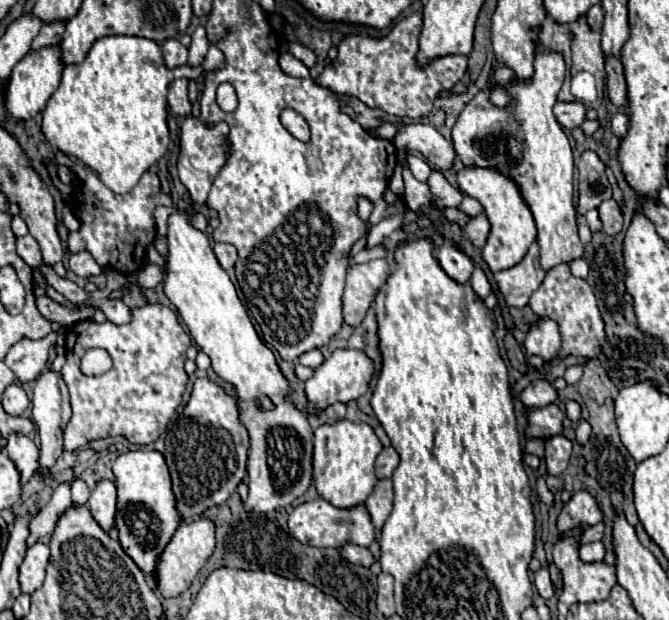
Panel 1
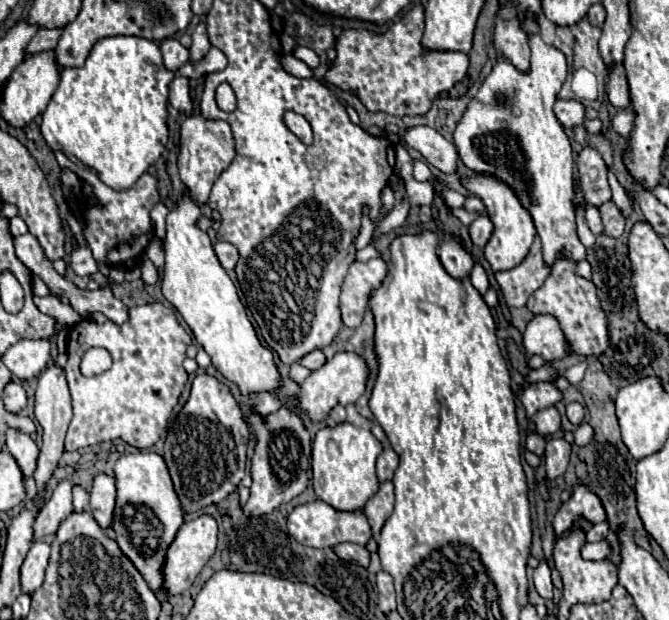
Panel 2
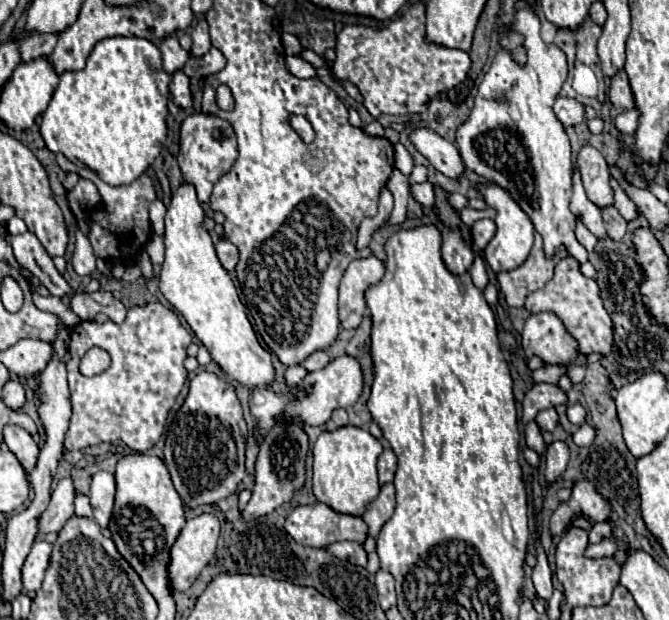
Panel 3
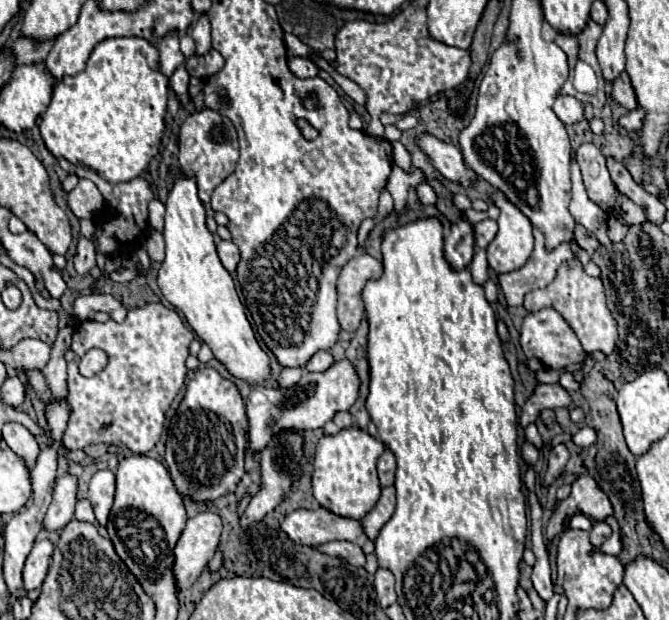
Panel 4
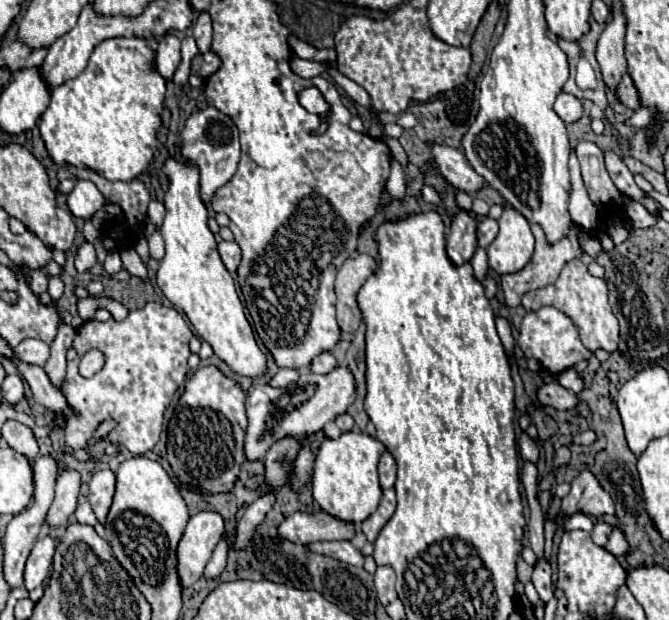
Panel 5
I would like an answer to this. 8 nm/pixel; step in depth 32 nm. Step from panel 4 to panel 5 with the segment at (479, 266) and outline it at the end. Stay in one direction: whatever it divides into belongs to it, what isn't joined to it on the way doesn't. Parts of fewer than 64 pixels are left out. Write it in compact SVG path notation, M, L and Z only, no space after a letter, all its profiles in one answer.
M478 248L470 260L472 268L474 268L474 276L478 280L482 280L486 276L486 270L488 270L488 262L486 262L486 250L484 248Z

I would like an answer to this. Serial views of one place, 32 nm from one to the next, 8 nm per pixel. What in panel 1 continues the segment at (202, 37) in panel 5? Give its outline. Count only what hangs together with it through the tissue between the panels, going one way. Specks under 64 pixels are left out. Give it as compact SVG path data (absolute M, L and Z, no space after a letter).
M200 24L196 30L194 30L194 34L192 34L192 44L190 44L190 56L188 56L188 64L190 66L198 66L202 60L204 60L204 56L206 56L206 52L208 52L208 46L210 46L210 42L208 42L208 38L206 38L206 30L204 30L204 26Z

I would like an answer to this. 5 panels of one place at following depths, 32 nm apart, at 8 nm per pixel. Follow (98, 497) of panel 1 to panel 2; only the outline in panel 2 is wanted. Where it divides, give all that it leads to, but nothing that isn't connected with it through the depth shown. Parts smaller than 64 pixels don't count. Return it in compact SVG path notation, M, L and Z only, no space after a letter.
M98 474L94 478L92 490L90 490L90 508L94 520L102 526L108 528L112 522L112 512L114 512L114 498L116 498L116 486L114 478L108 474Z

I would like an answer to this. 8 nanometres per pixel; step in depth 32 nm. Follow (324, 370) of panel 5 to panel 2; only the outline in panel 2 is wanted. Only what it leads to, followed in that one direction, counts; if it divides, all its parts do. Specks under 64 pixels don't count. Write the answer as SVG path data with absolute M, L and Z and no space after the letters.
M314 350L312 354L306 354L302 360L300 360L302 366L306 366L308 370L318 370L326 364L326 356L322 350Z

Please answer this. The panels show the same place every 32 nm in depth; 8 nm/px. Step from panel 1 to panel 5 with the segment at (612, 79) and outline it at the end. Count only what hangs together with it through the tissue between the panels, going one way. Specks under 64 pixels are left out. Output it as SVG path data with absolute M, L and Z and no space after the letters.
M628 74L622 78L622 84L618 86L618 98L620 98L620 102L622 102L624 106L628 106L630 110L642 108L640 94L638 94L638 90L636 90L636 86L634 86L634 82L632 82L632 78L630 78Z

